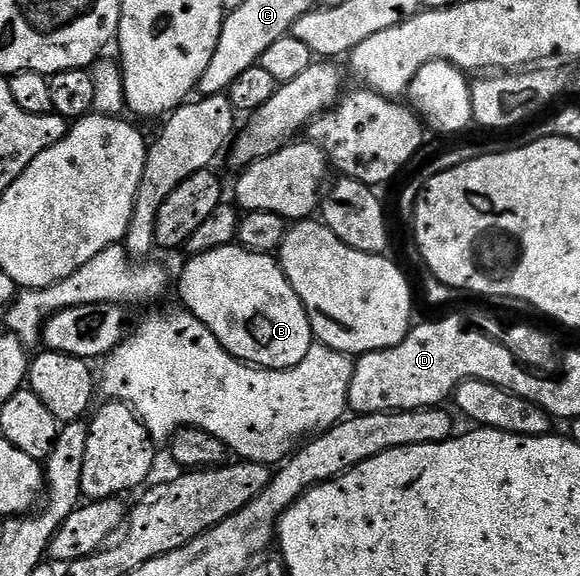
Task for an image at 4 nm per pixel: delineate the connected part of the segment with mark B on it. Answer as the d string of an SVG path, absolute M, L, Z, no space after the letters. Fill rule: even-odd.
M232 244L222 246L221 248L213 248L204 254L190 255L186 260L188 262L184 264L183 271L179 274L179 298L187 305L184 306L186 313L192 314L197 320L201 320L201 324L205 324L205 328L209 328L209 332L213 332L213 336L217 336L219 343L222 344L232 356L239 359L241 362L247 363L248 366L257 366L260 370L284 370L285 368L293 368L297 364L301 364L301 360L305 360L309 348L313 345L309 316L305 312L305 308L301 304L297 292L293 292L293 288L285 276L283 267L279 265L278 261L276 261L272 255L249 252L244 246Z

